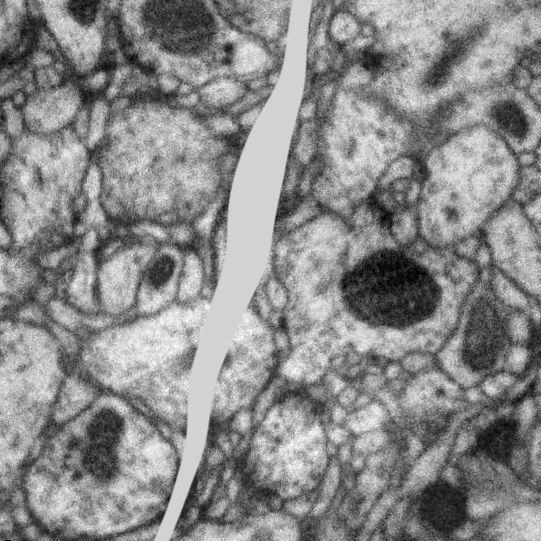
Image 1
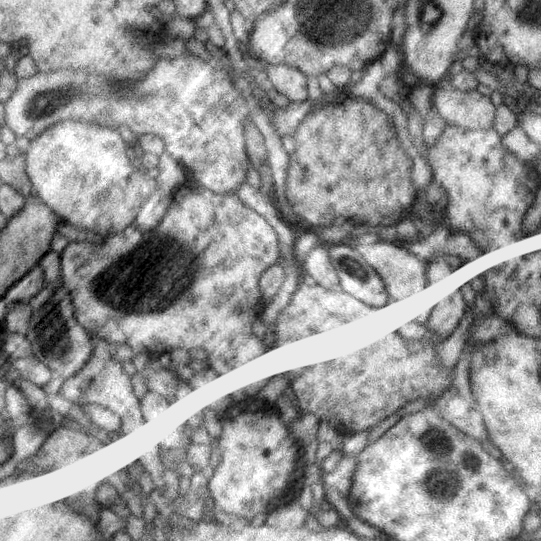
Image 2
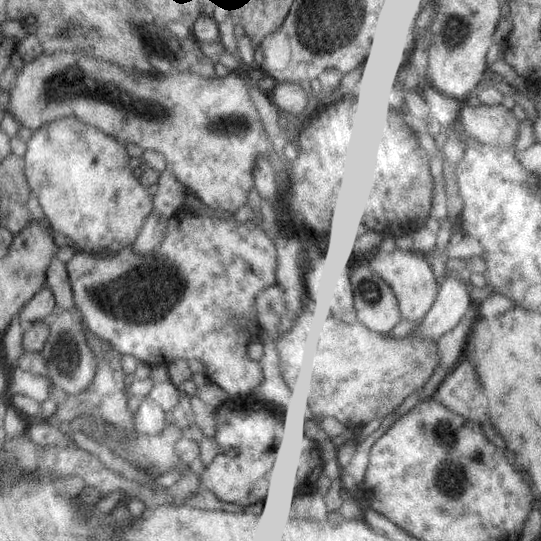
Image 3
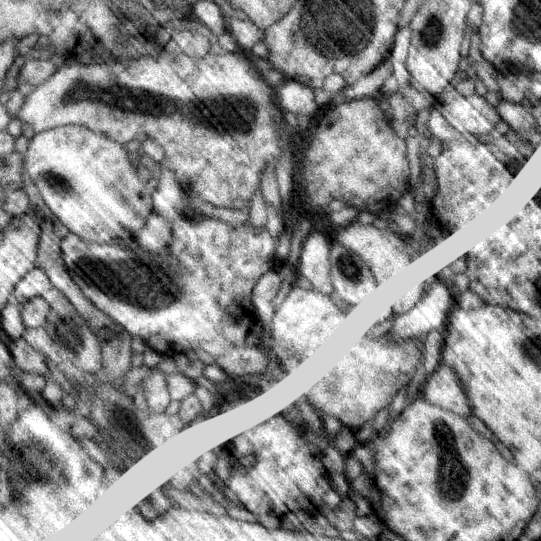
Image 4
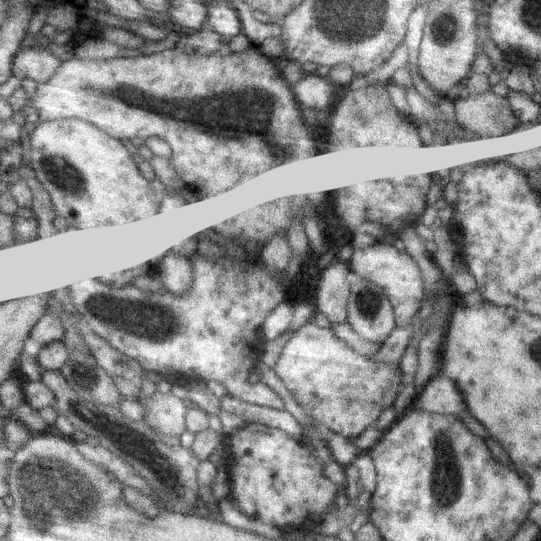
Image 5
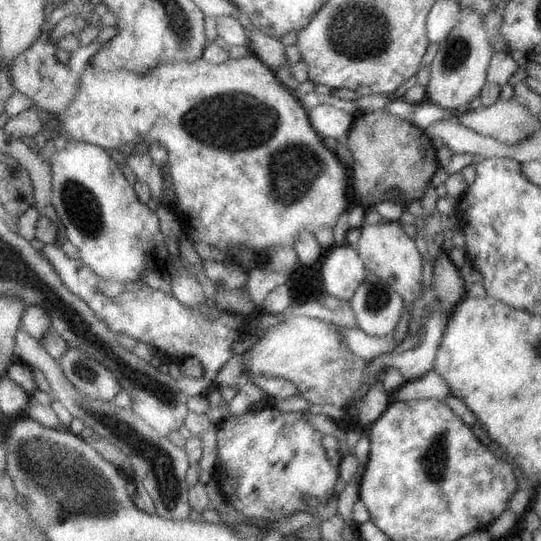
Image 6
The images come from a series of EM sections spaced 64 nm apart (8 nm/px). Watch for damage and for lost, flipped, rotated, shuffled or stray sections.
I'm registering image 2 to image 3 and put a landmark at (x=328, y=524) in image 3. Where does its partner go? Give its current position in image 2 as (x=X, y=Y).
(x=312, y=535)

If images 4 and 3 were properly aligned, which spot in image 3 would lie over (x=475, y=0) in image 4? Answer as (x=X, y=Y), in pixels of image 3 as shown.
(x=505, y=7)

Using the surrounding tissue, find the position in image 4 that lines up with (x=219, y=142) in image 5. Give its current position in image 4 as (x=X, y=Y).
(x=209, y=139)

